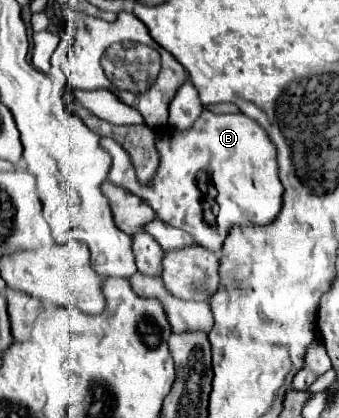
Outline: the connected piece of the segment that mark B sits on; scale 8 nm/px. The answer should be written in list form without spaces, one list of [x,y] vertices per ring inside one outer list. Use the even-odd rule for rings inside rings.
[[[204,110],[188,132],[156,132],[160,168],[150,186],[142,186],[136,180],[130,156],[120,144],[112,138],[102,138],[100,146],[112,156],[112,168],[108,172],[110,182],[142,196],[142,200],[154,208],[156,218],[188,232],[196,244],[212,252],[222,248],[232,224],[268,224],[282,208],[284,188],[278,180],[276,148],[266,130],[244,114],[212,114],[210,110]],[[204,172],[216,188],[214,200],[208,200],[198,184],[198,178]]]

